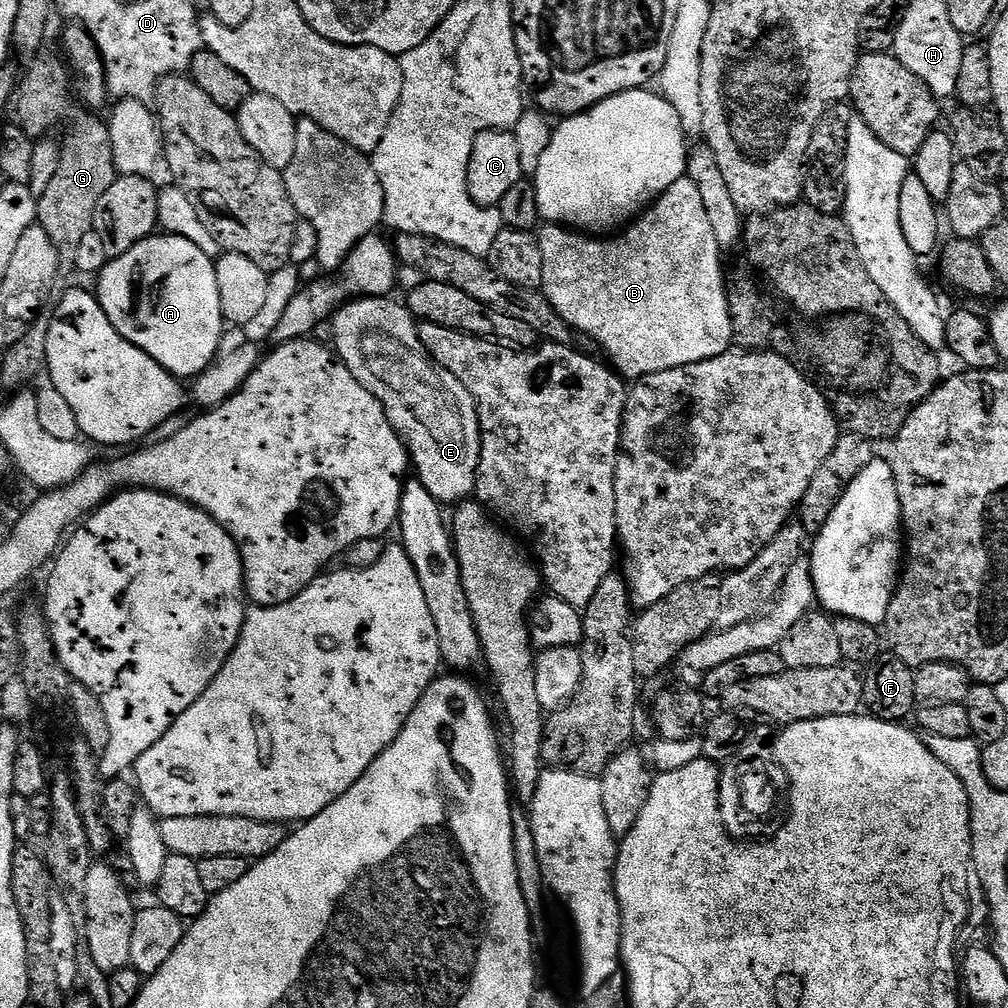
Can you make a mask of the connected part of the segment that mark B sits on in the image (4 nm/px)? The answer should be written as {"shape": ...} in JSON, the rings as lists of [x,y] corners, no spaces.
{"shape":[[[687,178],[674,182],[674,186],[670,186],[657,200],[653,200],[647,211],[637,216],[621,232],[624,232],[621,236],[612,234],[607,238],[597,238],[592,234],[566,228],[563,224],[545,223],[539,229],[536,241],[538,250],[542,252],[542,278],[544,279],[542,291],[550,306],[554,306],[554,310],[558,310],[560,317],[571,326],[573,333],[580,335],[581,332],[582,335],[589,336],[608,355],[607,363],[628,382],[635,382],[642,376],[649,376],[662,370],[702,362],[706,358],[714,358],[718,354],[729,351],[734,344],[732,311],[728,308],[729,289],[724,288],[724,272],[720,269],[722,253],[714,238],[714,230],[710,230],[710,218],[706,218],[706,206],[702,206],[702,194],[698,194],[694,182]]]}

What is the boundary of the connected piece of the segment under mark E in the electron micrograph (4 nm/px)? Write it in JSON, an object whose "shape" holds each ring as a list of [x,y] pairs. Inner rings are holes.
{"shape":[[[365,296],[339,305],[330,321],[335,355],[348,367],[350,374],[358,378],[361,386],[378,398],[392,429],[407,448],[411,467],[422,486],[441,505],[456,506],[461,501],[467,501],[475,493],[480,465],[480,413],[470,390],[466,390],[466,386],[450,374],[450,370],[436,363],[424,349],[412,313],[403,303],[395,304],[392,298]]]}

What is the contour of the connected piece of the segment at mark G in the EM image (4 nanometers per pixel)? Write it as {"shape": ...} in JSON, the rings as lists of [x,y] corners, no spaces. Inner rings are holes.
{"shape":[[[41,50],[29,59],[26,64],[28,69],[24,76],[22,72],[19,77],[14,89],[15,123],[27,136],[33,138],[47,137],[55,128],[68,124],[64,128],[64,140],[60,144],[58,170],[55,171],[46,194],[38,197],[36,215],[39,227],[50,234],[50,242],[54,242],[61,257],[72,258],[81,245],[81,239],[92,230],[98,198],[106,194],[108,187],[116,181],[118,173],[107,123],[103,119],[100,121],[96,114],[84,116],[85,109],[74,103],[70,72],[65,61],[57,53],[56,57],[48,51]]]}

